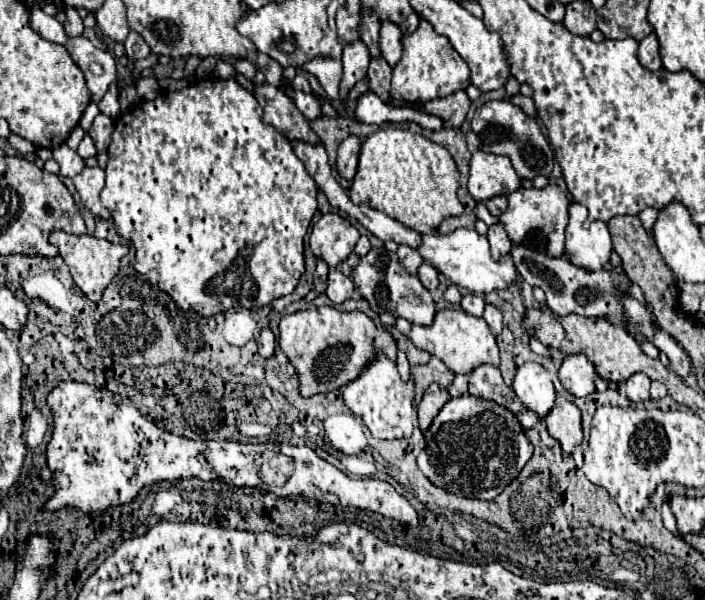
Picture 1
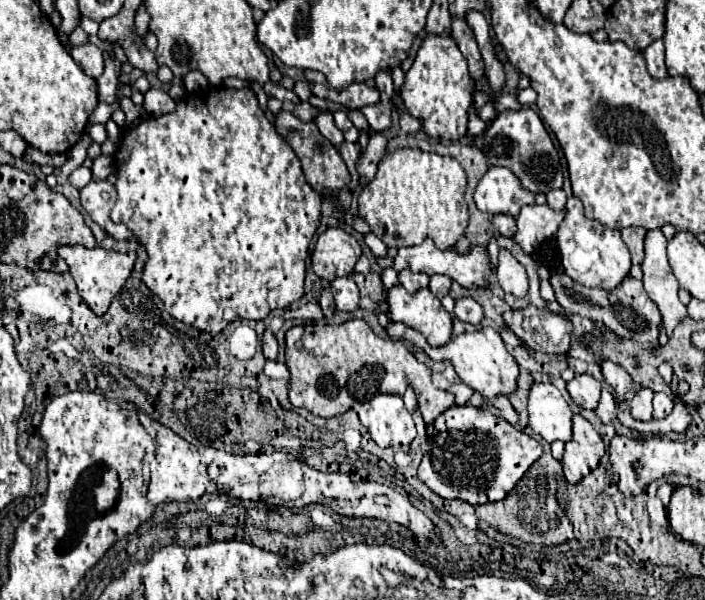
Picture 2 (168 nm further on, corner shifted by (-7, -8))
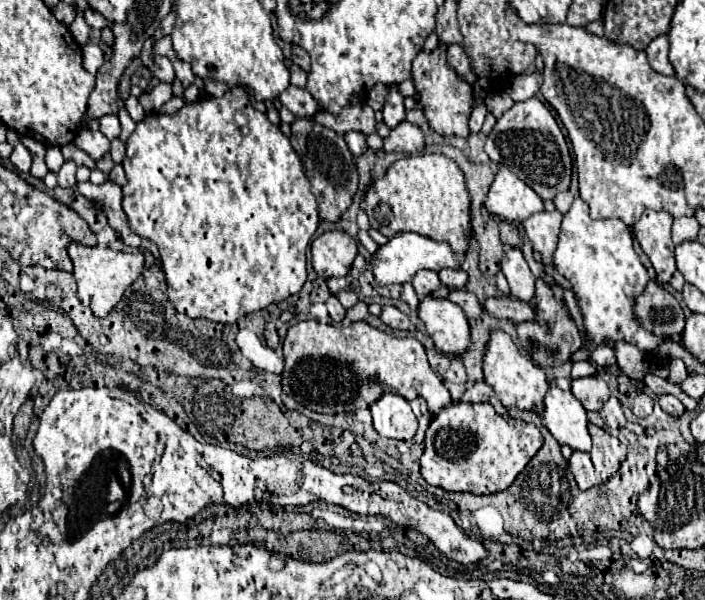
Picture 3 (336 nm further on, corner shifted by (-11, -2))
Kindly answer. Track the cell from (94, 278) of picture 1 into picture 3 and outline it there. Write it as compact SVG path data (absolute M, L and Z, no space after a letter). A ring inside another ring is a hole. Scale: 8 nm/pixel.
M71 243L67 251L69 251L69 257L75 265L73 275L77 279L79 299L81 299L83 305L91 307L95 317L105 317L119 303L125 289L143 271L143 253L141 251L121 253L121 251L103 249L103 247L87 247L87 245L81 245L81 243Z

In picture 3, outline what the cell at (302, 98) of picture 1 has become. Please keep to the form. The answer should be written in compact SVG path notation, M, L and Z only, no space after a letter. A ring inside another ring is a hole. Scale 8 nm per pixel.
M349 131L345 133L345 143L349 145L351 153L357 157L361 155L365 149L367 149L367 143L365 143L365 135L363 133L357 133L357 131Z

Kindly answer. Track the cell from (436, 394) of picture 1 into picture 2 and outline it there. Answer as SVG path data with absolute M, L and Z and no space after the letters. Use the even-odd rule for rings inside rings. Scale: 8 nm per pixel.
M351 319L343 325L325 325L325 323L309 323L291 327L285 335L285 365L291 373L289 379L289 401L293 407L305 407L313 415L319 415L323 419L343 415L347 409L351 409L357 401L369 401L371 397L379 393L391 393L391 395L405 395L407 387L413 387L415 395L419 397L419 409L423 413L423 419L427 425L431 425L443 411L447 411L455 397L449 391L441 391L431 383L431 369L415 359L415 355L401 343L391 339L377 337L371 327L363 319Z

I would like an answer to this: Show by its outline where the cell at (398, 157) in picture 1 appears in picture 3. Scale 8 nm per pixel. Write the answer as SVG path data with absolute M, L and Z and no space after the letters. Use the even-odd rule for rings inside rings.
M441 153L431 155L409 155L395 161L381 179L375 179L373 191L367 191L363 209L369 215L371 227L383 233L385 237L395 237L397 233L419 233L435 241L449 243L453 253L465 253L469 247L469 193L465 185L465 175L457 163Z

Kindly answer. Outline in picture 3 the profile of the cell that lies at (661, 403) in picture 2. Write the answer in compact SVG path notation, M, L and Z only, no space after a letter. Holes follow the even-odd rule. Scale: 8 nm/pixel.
M661 395L659 397L659 405L661 405L661 409L665 413L671 413L671 415L681 415L685 411L683 403L677 397L673 397L673 395Z

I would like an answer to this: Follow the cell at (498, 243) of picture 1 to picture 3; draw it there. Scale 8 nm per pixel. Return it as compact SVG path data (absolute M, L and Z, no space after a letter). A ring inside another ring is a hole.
M517 247L507 249L501 259L501 269L509 281L511 295L515 295L521 301L531 303L531 299L535 295L535 277L531 273L521 249L517 249Z

